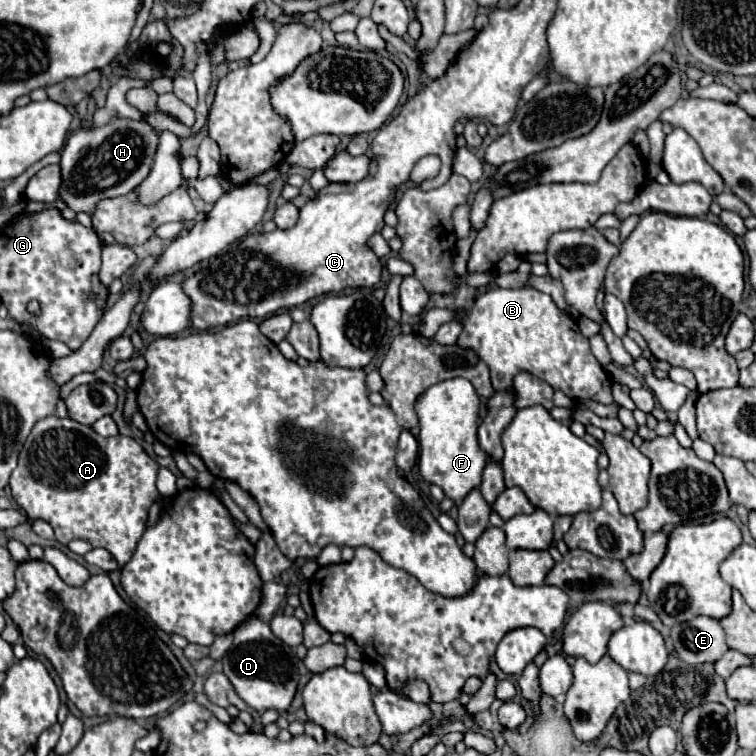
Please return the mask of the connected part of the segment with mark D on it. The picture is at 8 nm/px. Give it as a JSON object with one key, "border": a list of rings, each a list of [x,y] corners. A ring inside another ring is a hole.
{"border":[[[250,617],[234,631],[234,641],[228,653],[222,657],[224,675],[234,685],[238,697],[256,709],[258,713],[264,713],[266,709],[276,709],[278,713],[286,713],[286,709],[292,703],[292,697],[298,687],[298,657],[294,655],[294,649],[288,647],[282,639],[274,637],[270,625],[262,621],[260,617]]]}

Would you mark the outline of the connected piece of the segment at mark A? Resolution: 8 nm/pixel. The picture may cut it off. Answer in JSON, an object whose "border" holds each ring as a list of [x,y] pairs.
{"border":[[[46,417],[38,421],[26,439],[18,467],[10,475],[10,489],[14,501],[26,511],[30,519],[44,519],[52,525],[58,543],[70,543],[72,539],[84,539],[92,547],[104,547],[114,555],[118,565],[126,565],[132,557],[138,539],[144,533],[150,505],[160,497],[156,491],[158,463],[144,453],[144,449],[124,435],[100,437],[92,427],[72,419]]]}

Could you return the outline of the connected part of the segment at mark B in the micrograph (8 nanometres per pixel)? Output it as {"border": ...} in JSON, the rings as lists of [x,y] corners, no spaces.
{"border":[[[532,287],[490,289],[482,293],[464,321],[458,345],[474,349],[482,357],[496,391],[512,391],[514,377],[528,371],[554,389],[564,391],[570,399],[594,399],[604,405],[614,403],[610,391],[612,379],[592,355],[588,339],[580,333],[576,321],[566,311],[560,311],[550,295]]]}

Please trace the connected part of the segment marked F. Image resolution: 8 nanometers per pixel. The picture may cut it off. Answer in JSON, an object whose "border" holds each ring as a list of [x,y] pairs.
{"border":[[[454,377],[440,381],[426,389],[416,401],[416,413],[420,419],[420,475],[438,487],[456,505],[480,485],[482,469],[486,467],[486,455],[478,447],[478,411],[480,397],[468,379]]]}

